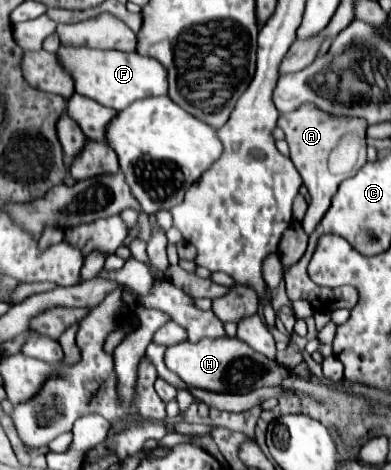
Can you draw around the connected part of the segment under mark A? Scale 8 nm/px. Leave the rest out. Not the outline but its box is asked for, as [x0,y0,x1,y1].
[278,103,368,233]

